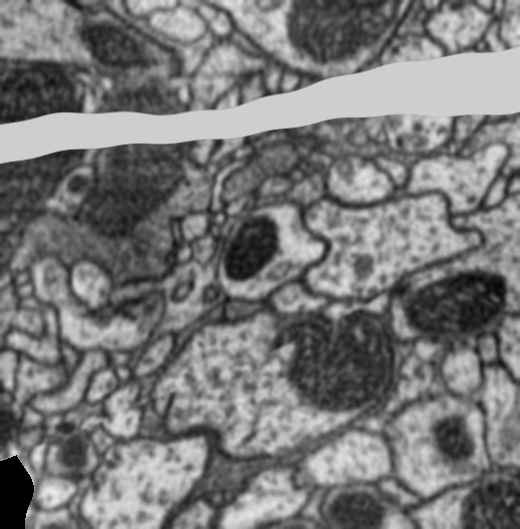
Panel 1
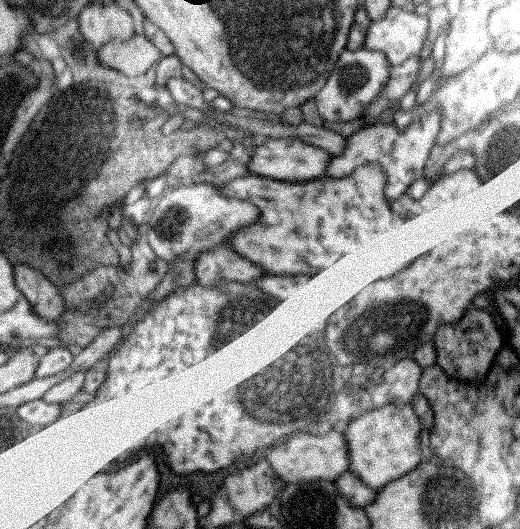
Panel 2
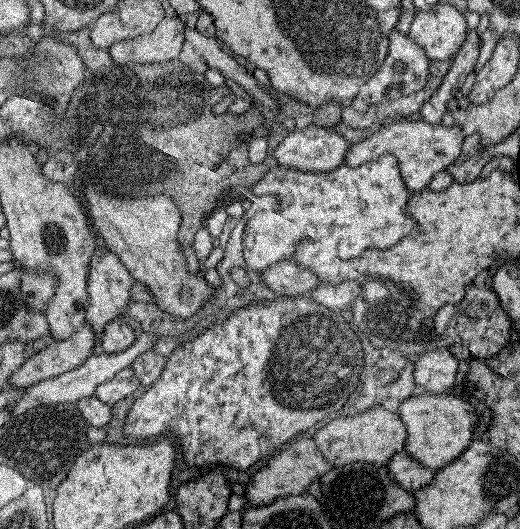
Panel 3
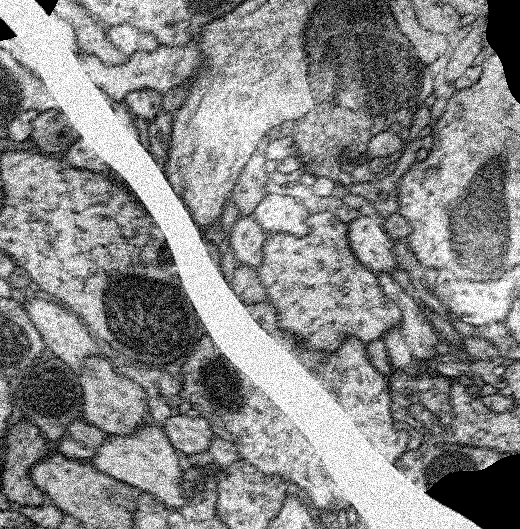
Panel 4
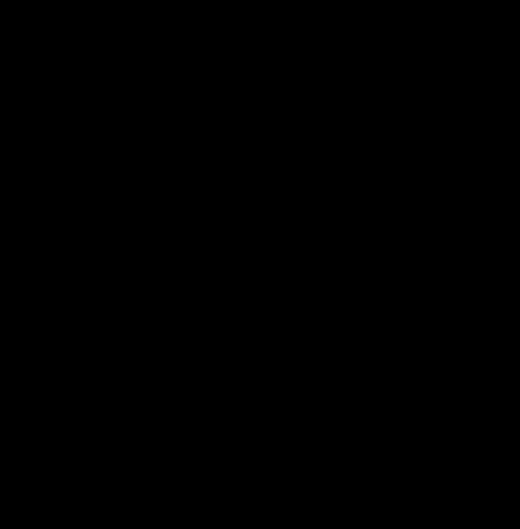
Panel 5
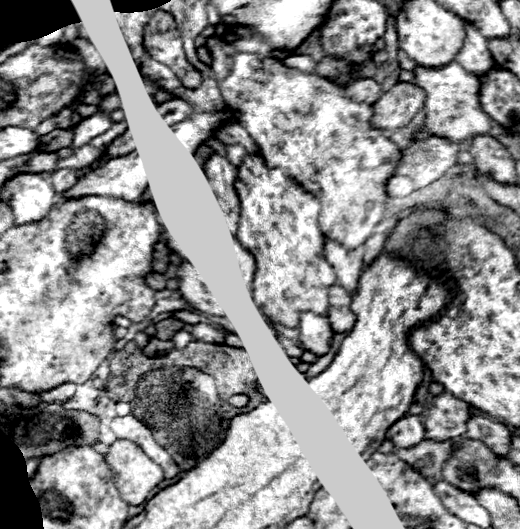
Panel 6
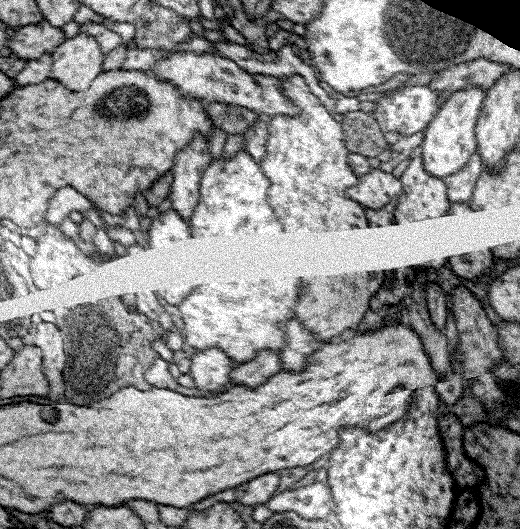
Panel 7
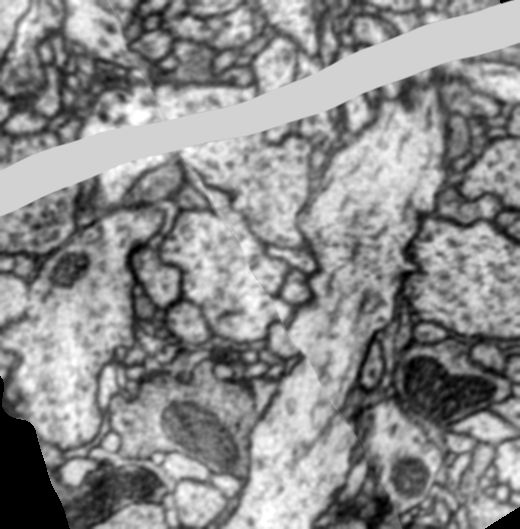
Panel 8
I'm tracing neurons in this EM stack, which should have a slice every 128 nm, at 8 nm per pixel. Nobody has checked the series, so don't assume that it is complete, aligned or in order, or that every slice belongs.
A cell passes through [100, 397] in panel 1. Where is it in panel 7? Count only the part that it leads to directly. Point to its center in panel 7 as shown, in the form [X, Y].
[260, 489]

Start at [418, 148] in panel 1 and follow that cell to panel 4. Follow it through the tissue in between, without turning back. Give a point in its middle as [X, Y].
[475, 304]

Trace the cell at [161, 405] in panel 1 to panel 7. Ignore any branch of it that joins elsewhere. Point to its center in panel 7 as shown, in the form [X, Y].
[315, 500]

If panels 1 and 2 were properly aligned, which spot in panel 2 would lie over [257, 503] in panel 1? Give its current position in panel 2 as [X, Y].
[218, 509]

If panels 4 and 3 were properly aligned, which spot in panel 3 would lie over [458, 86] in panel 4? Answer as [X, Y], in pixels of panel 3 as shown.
[208, 28]

